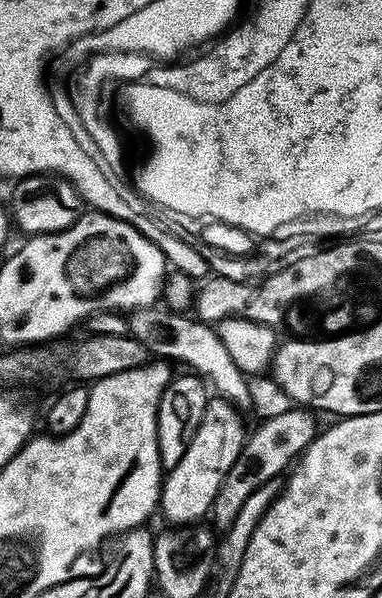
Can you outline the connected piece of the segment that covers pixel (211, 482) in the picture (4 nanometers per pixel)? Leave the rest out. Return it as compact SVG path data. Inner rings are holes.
M214 396L204 408L204 416L196 428L194 438L188 444L188 452L180 456L180 464L169 467L162 479L160 514L174 528L190 528L203 521L214 509L216 492L228 476L228 468L236 464L242 445L248 437L248 426L242 423L243 411L224 397Z

